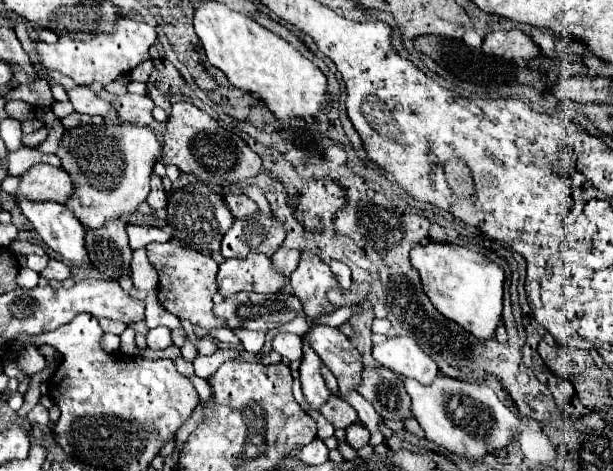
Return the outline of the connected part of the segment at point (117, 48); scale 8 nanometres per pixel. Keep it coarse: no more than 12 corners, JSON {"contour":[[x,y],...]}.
{"contour":[[122,16],[110,34],[36,42],[42,66],[108,84],[150,58],[152,26]]}

